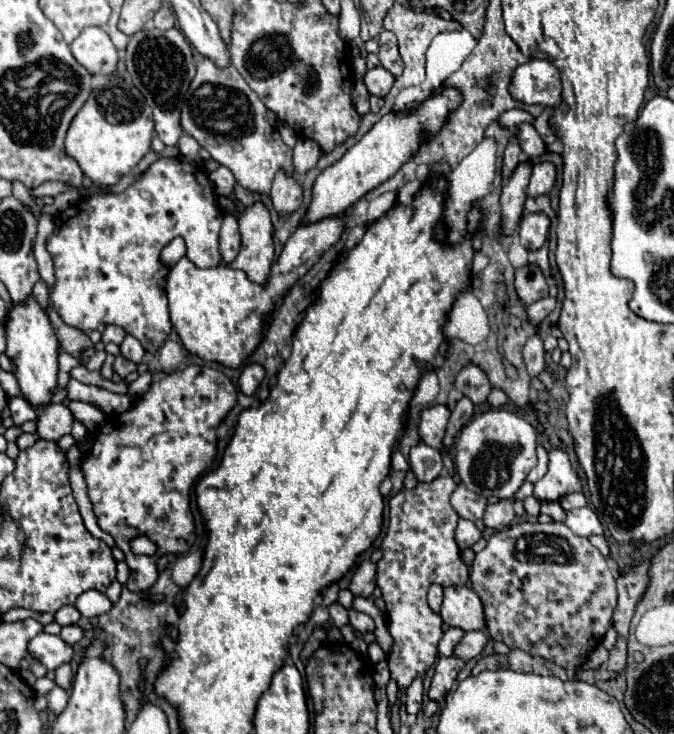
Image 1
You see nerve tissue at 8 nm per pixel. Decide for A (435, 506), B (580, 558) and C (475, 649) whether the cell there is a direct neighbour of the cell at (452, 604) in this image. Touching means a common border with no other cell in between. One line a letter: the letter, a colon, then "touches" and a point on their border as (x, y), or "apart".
A: touches (455, 584)
B: touches (481, 602)
C: touches (475, 630)

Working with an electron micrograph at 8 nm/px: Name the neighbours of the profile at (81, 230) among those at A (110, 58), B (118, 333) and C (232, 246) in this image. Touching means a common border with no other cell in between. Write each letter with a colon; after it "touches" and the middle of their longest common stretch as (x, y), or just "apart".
A: apart
B: touches (116, 325)
C: touches (218, 239)

